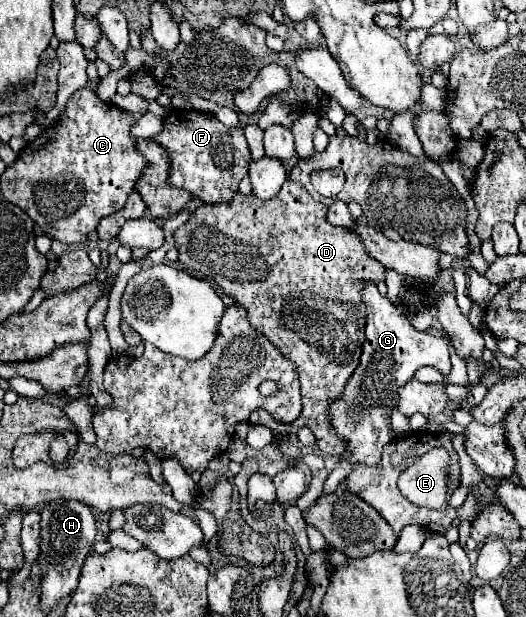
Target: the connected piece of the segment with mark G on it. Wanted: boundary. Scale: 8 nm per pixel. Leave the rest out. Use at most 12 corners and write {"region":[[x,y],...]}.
{"region":[[365,281],[361,363],[331,403],[347,453],[323,483],[333,493],[353,463],[375,465],[397,437],[395,395],[423,367],[431,333]]}

